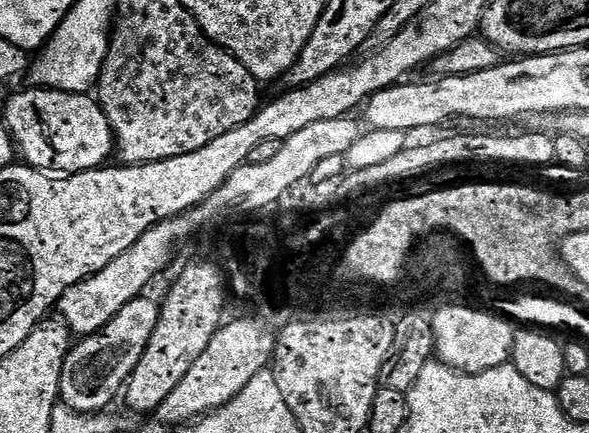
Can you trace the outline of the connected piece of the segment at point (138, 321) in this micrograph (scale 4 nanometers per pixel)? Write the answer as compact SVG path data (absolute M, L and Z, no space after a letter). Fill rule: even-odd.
M149 296L133 298L97 334L87 334L75 341L66 354L60 376L61 405L81 414L94 416L102 412L117 394L119 397L136 364L140 364L140 356L144 356L148 348L148 340L158 323L159 309L159 303L153 302Z

